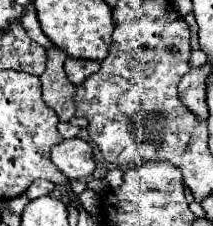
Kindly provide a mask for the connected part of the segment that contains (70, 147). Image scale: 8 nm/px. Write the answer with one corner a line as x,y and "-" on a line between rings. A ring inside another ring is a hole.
80,138
64,140
50,150
50,160
66,178
86,178
94,172
92,146

